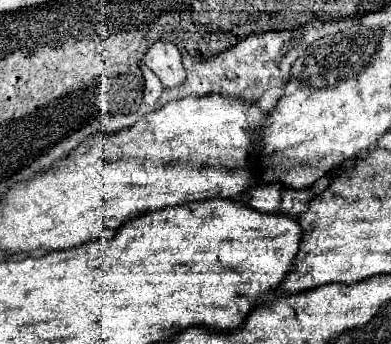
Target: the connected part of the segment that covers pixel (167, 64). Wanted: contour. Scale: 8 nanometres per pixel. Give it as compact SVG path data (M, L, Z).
M156 41L142 61L156 73L164 87L178 87L186 79L180 51L172 43Z

